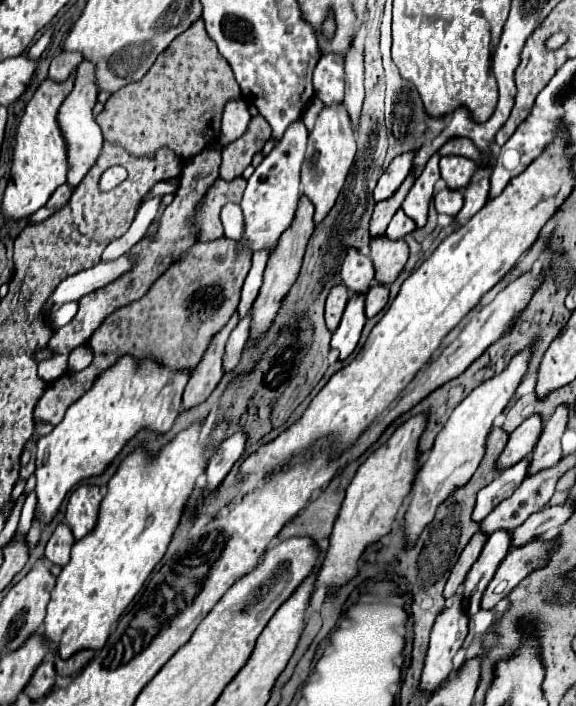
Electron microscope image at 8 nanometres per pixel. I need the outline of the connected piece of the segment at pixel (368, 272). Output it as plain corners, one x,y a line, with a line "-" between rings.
351,249
345,257
345,265
341,269
343,285
359,295
365,295
371,289
375,277
375,269
369,257
363,257
359,251

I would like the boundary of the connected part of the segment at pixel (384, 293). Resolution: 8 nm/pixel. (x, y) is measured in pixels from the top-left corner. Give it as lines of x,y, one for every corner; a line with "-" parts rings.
375,283
373,289
365,295
365,317
367,319
375,317
387,305
387,299
389,299
389,287
381,287

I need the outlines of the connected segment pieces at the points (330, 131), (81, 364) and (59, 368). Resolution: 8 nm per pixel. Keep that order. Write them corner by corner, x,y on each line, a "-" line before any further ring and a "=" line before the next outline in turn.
339,105
337,109
325,107
321,115
317,117
317,125
313,133
309,135
307,153
305,153
305,161
301,167
301,193
315,207
315,215
313,215
315,227
327,217
327,213
335,205
345,185
345,179
349,175
349,169
353,165
353,157
355,157
355,131
345,113
345,107
343,105
=
79,345
69,355
68,370
79,372
90,365
92,361
92,350
89,345
=
41,361
39,377
49,385
67,373
67,361

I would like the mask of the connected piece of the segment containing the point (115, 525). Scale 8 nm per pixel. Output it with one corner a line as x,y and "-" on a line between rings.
219,421
217,427
211,429
209,439
199,443
203,423
193,423
167,443
155,459
149,459
143,451
135,451
121,463
107,485
95,529
81,541
75,541
71,561
61,569
51,591
41,635
61,659
69,659
83,649
95,651
105,645
113,625
165,555
185,501
197,485
197,479
205,473
207,455
215,453
223,443
227,427
227,421

